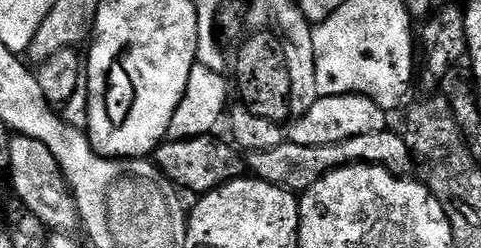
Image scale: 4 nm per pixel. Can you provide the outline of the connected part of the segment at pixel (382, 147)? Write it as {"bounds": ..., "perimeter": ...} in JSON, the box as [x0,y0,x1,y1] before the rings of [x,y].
{"bounds":[248,129,414,193],"perimeter":[[[393,129],[348,137],[348,141],[336,141],[332,145],[296,145],[284,141],[274,149],[252,151],[248,155],[248,171],[253,178],[295,193],[306,191],[316,185],[322,175],[327,175],[337,167],[346,167],[349,163],[370,163],[374,167],[388,169],[394,175],[406,177],[414,167],[414,158],[410,155],[405,138],[399,132],[397,135]]]}

